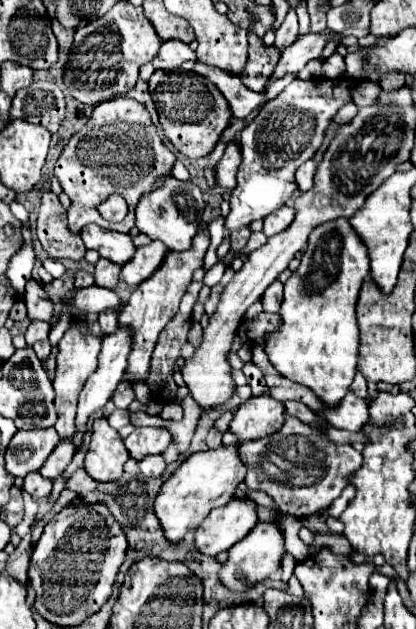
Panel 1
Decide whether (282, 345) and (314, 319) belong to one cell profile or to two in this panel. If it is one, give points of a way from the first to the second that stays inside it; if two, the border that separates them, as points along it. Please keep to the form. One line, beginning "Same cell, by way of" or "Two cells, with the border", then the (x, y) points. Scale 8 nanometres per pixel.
Same cell, by way of (300, 335)

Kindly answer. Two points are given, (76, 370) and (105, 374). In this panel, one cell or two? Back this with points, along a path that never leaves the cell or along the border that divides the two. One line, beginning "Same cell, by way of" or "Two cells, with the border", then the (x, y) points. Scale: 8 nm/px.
Two cells, with the border (73, 441), (74, 436), (78, 433), (75, 419), (79, 395), (86, 380), (98, 367), (101, 339)

